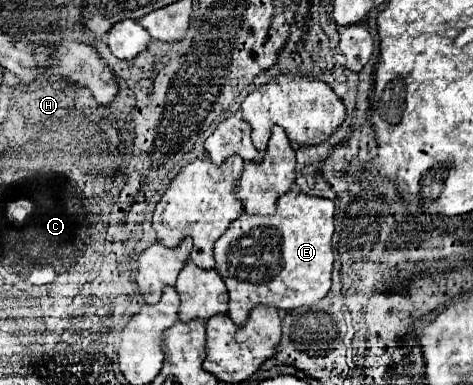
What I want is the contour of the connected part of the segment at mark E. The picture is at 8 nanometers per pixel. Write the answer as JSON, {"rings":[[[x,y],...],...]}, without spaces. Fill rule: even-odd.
{"rings":[[[289,191],[277,199],[277,211],[273,215],[261,217],[241,213],[235,221],[231,221],[227,231],[215,241],[213,257],[215,269],[229,289],[227,315],[235,321],[235,325],[243,325],[251,307],[259,303],[291,311],[297,307],[311,307],[327,295],[331,287],[331,269],[333,269],[333,251],[331,251],[333,211],[335,205],[331,199]]]}

